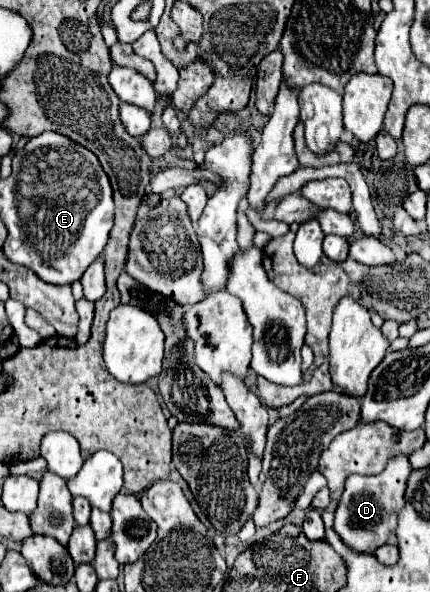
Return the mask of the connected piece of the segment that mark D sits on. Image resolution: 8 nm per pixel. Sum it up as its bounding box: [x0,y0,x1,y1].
[333,456,411,554]

